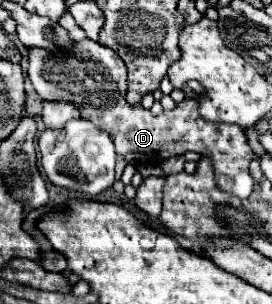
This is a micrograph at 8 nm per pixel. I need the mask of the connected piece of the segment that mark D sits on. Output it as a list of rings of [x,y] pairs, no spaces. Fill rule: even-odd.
[[[89,40],[89,52],[81,52],[81,44],[83,42],[75,42],[71,50],[67,48],[55,54],[45,50],[29,50],[29,78],[35,92],[43,100],[69,102],[77,106],[81,118],[93,122],[111,136],[117,154],[121,154],[127,162],[165,160],[187,150],[209,156],[215,166],[217,186],[239,198],[249,198],[255,184],[249,174],[249,162],[255,158],[255,154],[249,148],[241,126],[203,120],[195,98],[185,98],[171,112],[163,112],[159,116],[153,116],[143,106],[129,106],[125,102],[127,68],[119,54],[93,40]]]

